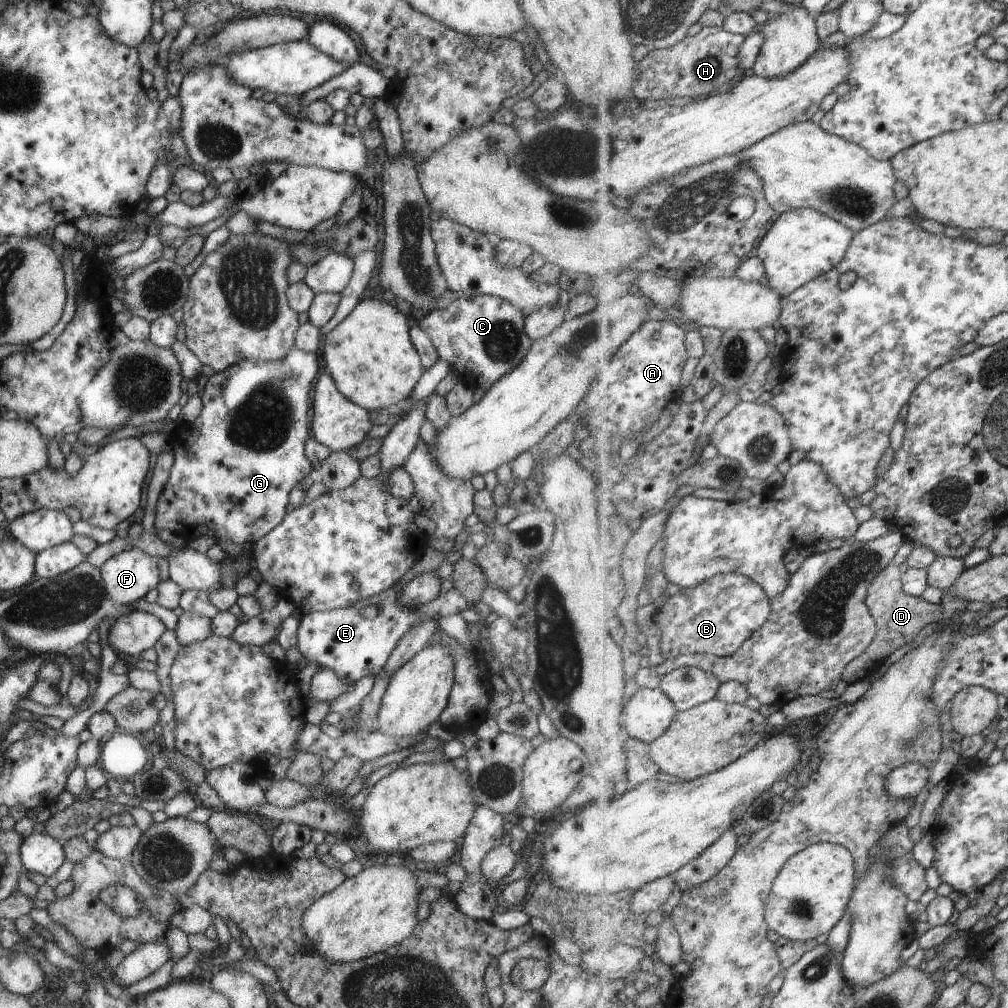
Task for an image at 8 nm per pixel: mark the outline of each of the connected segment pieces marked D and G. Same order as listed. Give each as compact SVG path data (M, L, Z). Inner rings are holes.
M894 563L873 578L873 583L868 589L867 606L876 621L877 637L869 648L865 650L865 654L852 664L849 664L848 668L845 668L844 676L841 676L841 678L849 684L861 681L874 674L887 662L887 658L893 652L897 652L903 646L911 644L921 634L921 630L925 626L939 622L944 618L945 614L945 606L941 606L940 603L931 604L923 600L923 598L911 596L905 592L901 570Z
M293 347L281 360L243 360L206 379L199 394L199 415L189 425L176 427L167 438L174 460L157 500L154 528L169 530L186 541L209 536L215 545L217 540L229 540L233 544L251 546L278 526L287 514L289 492L311 472L304 445L311 438L307 426L307 398L315 376L315 353Z

